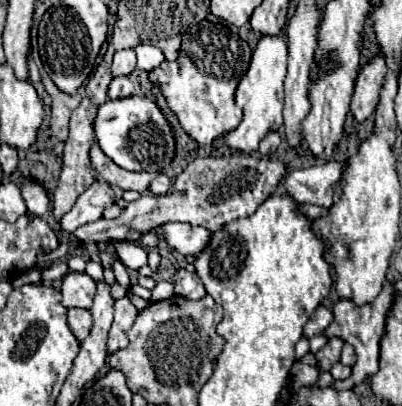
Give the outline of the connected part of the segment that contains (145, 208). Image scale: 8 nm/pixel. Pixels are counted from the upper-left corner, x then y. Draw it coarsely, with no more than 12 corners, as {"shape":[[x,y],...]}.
{"shape":[[251,154],[195,158],[165,196],[143,194],[75,244],[187,222],[219,232],[287,174]]}

